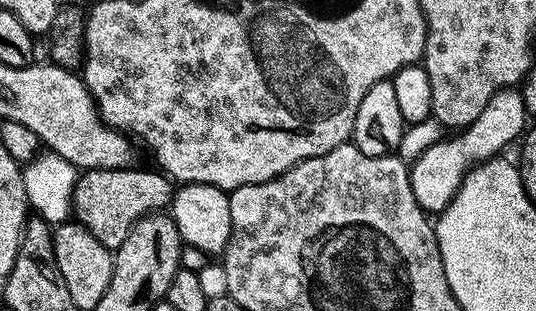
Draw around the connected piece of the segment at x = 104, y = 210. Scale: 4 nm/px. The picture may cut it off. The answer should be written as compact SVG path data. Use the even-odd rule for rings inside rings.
M137 166L130 168L100 168L85 172L77 181L73 195L76 223L99 238L103 247L116 250L127 242L131 230L146 216L161 214L172 205L174 185L160 171L140 172Z

